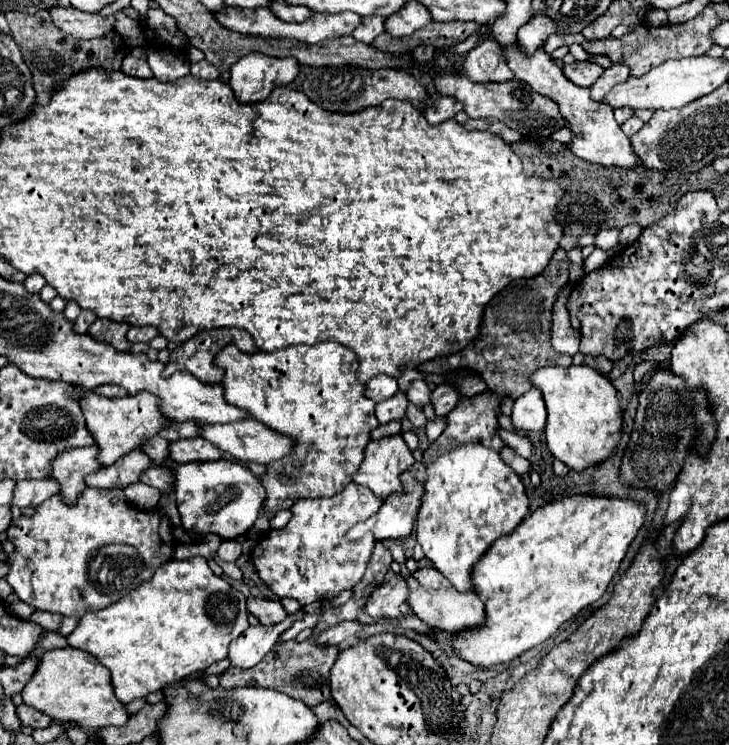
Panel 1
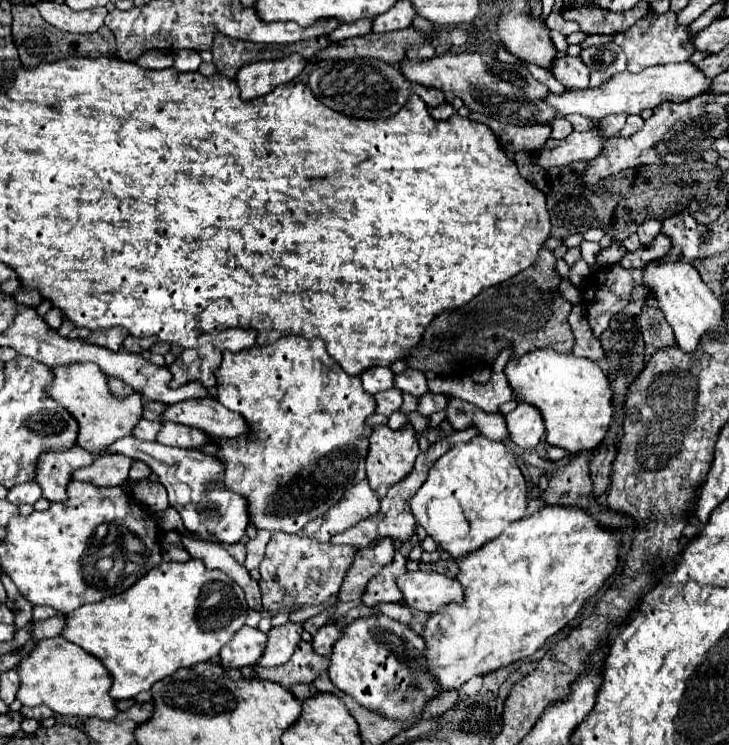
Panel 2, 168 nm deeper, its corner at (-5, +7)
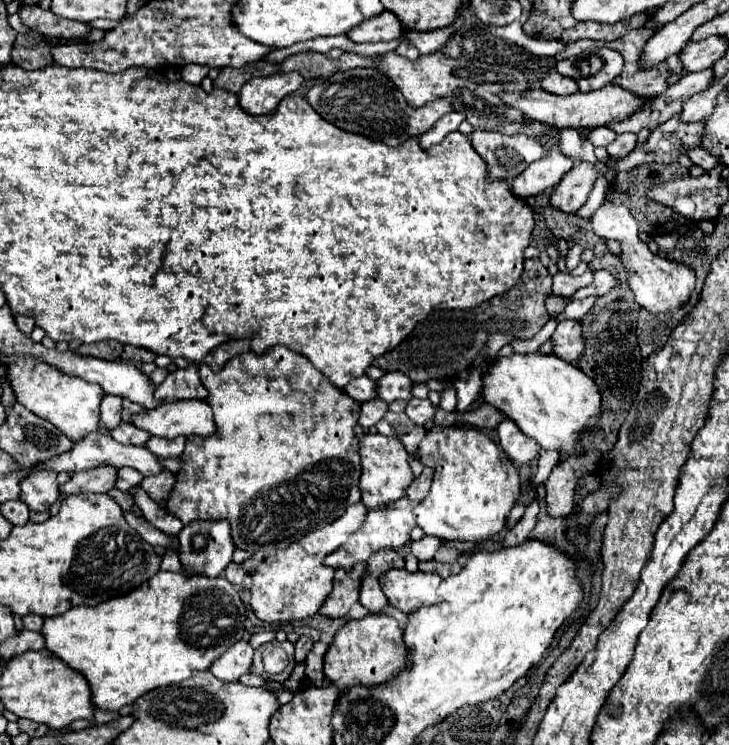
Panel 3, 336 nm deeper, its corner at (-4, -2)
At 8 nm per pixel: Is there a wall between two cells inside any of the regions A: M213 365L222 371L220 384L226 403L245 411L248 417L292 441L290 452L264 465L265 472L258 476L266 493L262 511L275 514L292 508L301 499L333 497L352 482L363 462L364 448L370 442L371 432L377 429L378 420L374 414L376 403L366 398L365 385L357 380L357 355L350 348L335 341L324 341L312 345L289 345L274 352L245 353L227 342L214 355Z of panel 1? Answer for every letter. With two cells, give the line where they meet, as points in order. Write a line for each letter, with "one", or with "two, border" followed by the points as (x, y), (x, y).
A: one

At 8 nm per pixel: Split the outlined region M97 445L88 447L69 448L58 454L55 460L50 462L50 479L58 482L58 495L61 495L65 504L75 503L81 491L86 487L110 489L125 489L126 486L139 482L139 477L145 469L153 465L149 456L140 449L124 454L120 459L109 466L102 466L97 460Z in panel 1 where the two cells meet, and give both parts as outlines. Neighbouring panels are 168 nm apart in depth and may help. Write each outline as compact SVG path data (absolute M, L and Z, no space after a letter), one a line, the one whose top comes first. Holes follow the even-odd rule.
M97 445L69 448L50 462L50 479L58 482L58 495L65 504L75 503L86 488L85 476L102 468L97 454Z
M140 449L124 454L109 466L102 466L99 470L85 476L86 487L110 489L125 489L126 486L139 482L139 477L145 469L153 463L149 456Z

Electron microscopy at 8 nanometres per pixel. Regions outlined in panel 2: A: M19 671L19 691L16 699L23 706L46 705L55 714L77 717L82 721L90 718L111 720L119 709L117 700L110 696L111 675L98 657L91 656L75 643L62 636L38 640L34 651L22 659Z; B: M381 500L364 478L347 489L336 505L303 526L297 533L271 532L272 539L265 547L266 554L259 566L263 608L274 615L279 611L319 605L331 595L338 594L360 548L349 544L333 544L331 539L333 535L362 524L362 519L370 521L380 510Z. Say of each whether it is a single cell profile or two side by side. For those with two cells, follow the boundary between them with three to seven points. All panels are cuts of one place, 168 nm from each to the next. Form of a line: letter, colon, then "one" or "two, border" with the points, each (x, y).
A: one
B: one

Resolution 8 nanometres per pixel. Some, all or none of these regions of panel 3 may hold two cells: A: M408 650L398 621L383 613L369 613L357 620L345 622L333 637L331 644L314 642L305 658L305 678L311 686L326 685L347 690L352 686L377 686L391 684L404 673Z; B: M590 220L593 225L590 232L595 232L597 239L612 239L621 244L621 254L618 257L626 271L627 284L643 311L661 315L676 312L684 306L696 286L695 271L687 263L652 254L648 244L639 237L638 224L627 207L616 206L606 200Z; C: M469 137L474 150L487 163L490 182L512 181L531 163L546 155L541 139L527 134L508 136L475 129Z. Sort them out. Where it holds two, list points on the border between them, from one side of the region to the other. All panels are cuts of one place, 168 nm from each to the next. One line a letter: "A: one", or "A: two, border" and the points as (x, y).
A: two, border (328, 645), (323, 656), (324, 678), (328, 684)
B: one
C: one

